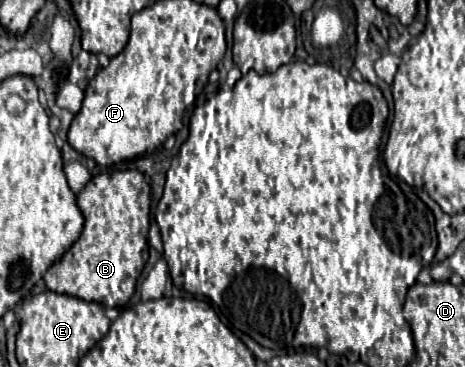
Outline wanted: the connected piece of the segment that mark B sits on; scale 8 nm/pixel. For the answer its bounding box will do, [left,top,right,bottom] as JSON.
[43,170,151,308]

